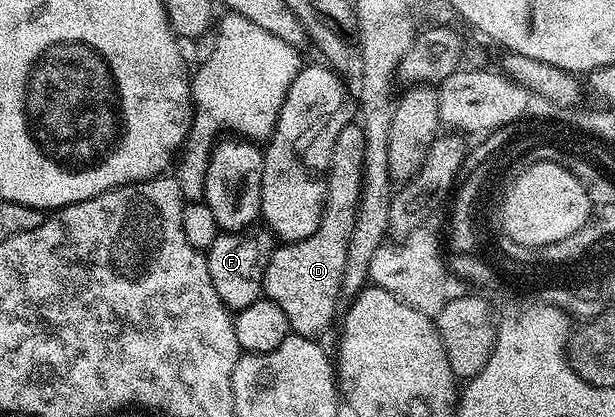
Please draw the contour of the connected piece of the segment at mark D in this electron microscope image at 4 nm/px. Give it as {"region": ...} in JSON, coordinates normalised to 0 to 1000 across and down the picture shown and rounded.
{"region":[[[584,295],[563,300],[548,324],[548,343],[541,343],[541,372],[532,403],[532,472],[525,480],[522,535],[502,573],[455,585],[441,607],[437,640],[431,650],[428,700],[433,719],[450,727],[457,746],[463,746],[463,765],[470,765],[475,801],[489,808],[517,811],[538,779],[545,760],[545,739],[554,724],[554,669],[561,659],[561,602],[567,602],[567,554],[574,554],[574,535],[580,525],[580,487],[587,477],[587,429],[593,391],[593,324]]]}

